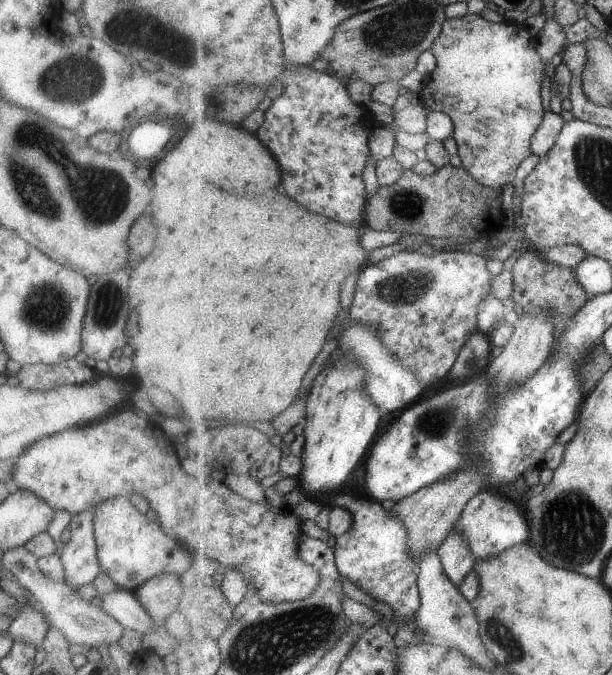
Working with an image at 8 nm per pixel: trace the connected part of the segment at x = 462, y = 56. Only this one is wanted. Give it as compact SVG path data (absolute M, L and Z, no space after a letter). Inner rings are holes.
M469 14L464 18L447 18L441 35L431 48L438 61L431 82L419 93L419 104L430 111L447 114L454 123L458 156L464 168L483 185L501 189L505 184L517 182L515 174L523 160L532 156L532 140L546 119L541 104L542 80L550 67L536 52L536 36L529 36L524 24L511 21L487 22L483 16Z

